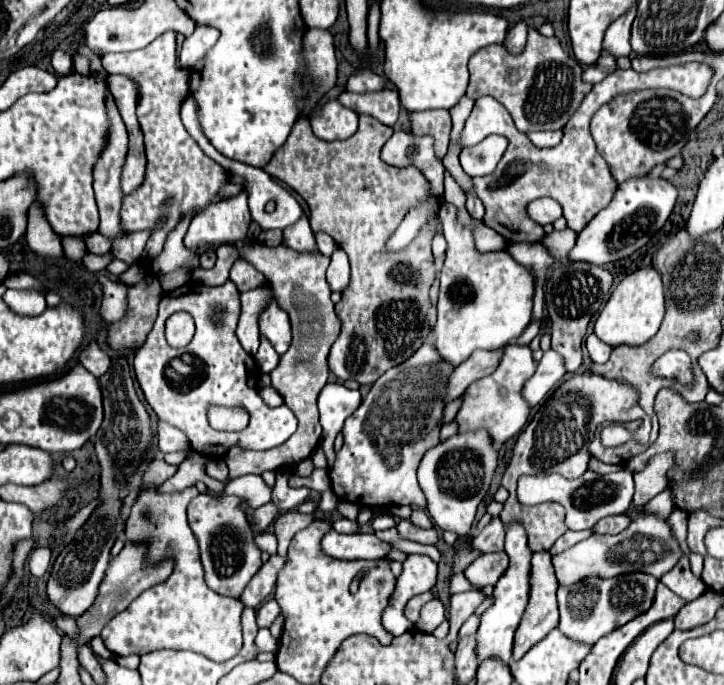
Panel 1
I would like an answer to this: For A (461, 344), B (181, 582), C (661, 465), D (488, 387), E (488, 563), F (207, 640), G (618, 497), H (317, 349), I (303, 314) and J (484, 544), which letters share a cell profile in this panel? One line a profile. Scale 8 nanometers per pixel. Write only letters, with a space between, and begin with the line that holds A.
A
B F
C
D
E
G
H I
J

